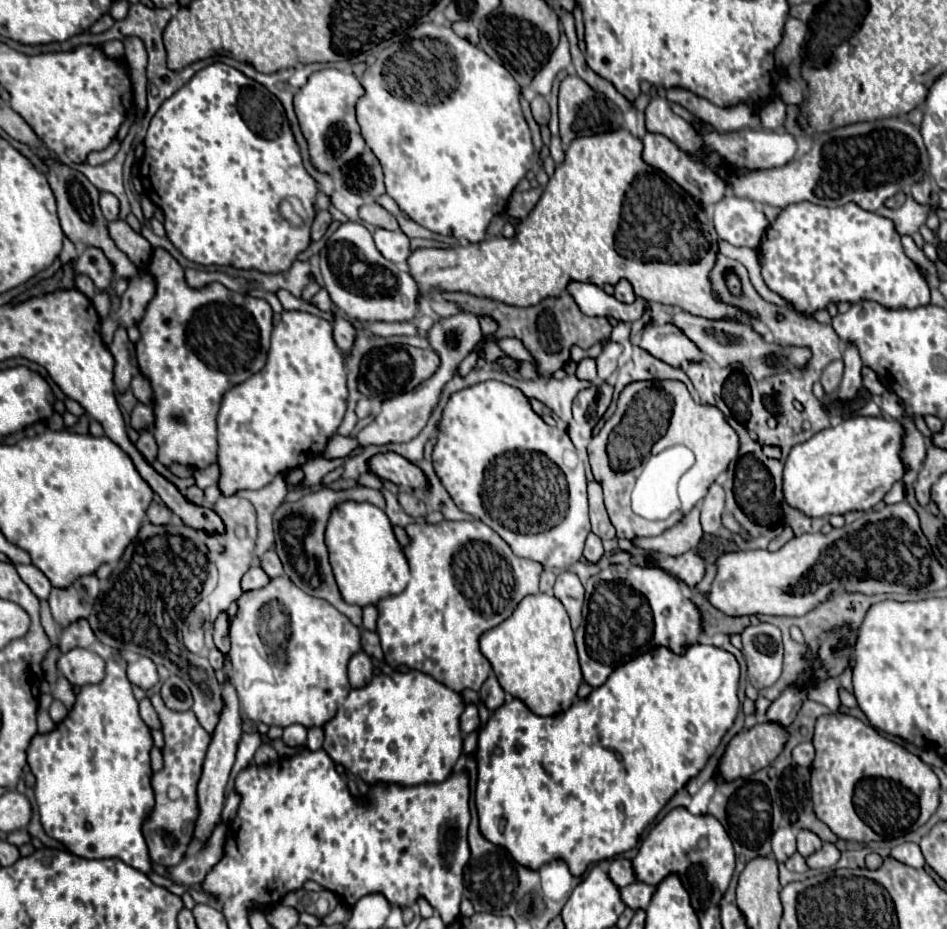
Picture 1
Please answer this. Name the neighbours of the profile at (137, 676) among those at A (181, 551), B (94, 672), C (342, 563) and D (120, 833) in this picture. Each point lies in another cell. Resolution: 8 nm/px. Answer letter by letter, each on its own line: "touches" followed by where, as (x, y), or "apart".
A: touches (148, 658)
B: apart
C: apart
D: touches (126, 675)

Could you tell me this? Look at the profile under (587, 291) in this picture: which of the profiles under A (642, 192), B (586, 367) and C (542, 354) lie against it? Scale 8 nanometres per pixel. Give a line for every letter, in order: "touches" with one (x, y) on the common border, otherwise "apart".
A: touches (582, 282)
B: apart
C: touches (580, 309)

